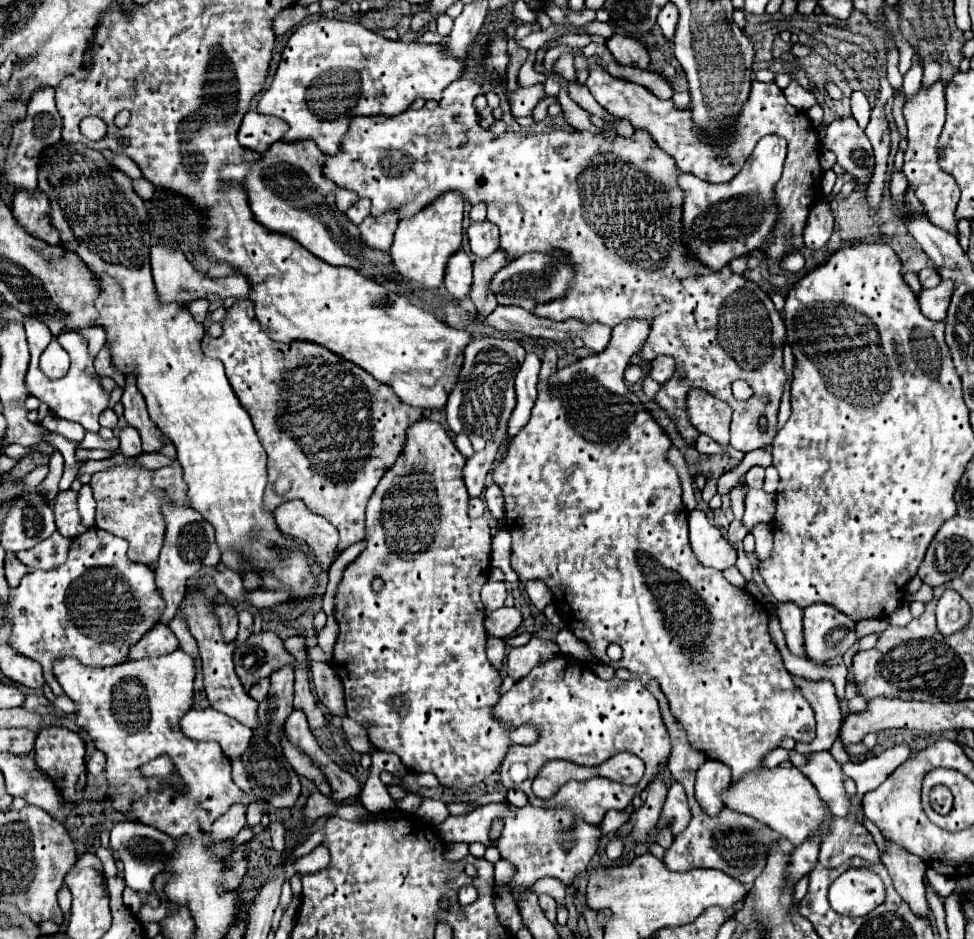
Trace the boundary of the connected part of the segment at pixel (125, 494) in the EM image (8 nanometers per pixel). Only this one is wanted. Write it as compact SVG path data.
M177 460L159 470L143 470L139 466L115 466L92 475L90 486L96 506L96 527L107 530L129 542L129 558L139 564L157 562L165 540L165 518L161 516L163 500L171 500L177 506L187 506L187 484Z

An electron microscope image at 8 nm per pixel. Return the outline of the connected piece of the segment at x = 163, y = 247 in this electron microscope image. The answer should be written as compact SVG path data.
M157 242L151 246L151 268L153 268L153 278L155 278L159 302L163 302L163 304L167 304L167 302L189 304L189 302L199 300L199 298L215 302L215 300L225 300L229 296L243 300L249 296L249 290L251 290L249 282L241 274L231 274L231 276L223 276L223 278L209 278L209 276L197 272L187 262L185 254L179 248L171 248L163 242Z

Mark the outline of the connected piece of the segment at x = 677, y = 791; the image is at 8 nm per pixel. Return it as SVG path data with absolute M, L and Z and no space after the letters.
M673 782L667 792L667 800L663 806L663 818L665 818L665 824L673 830L673 834L683 832L685 826L689 824L691 812L689 812L685 790L679 782Z

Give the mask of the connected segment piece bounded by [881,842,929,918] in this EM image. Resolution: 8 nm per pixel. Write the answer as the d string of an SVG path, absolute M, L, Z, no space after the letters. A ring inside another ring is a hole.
M889 842L889 846L881 852L881 864L887 868L889 876L893 878L895 890L909 902L911 910L915 914L923 914L927 918L929 904L925 898L925 862L921 858L905 852L903 846Z

